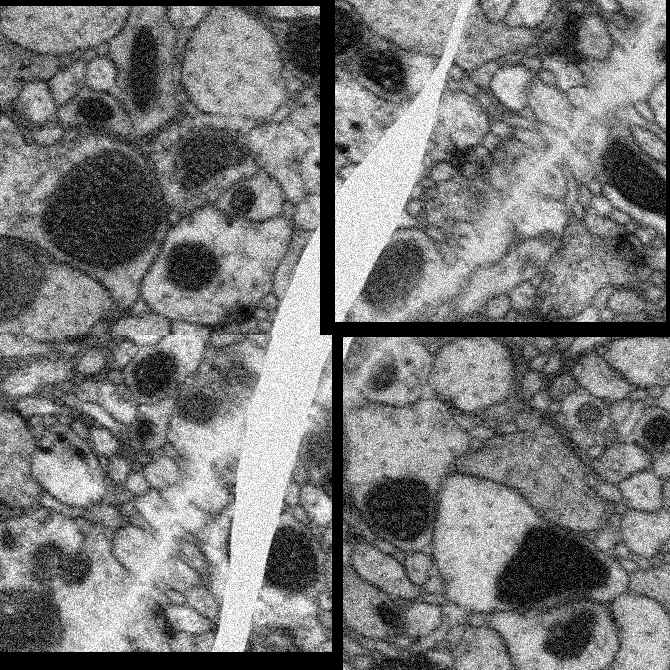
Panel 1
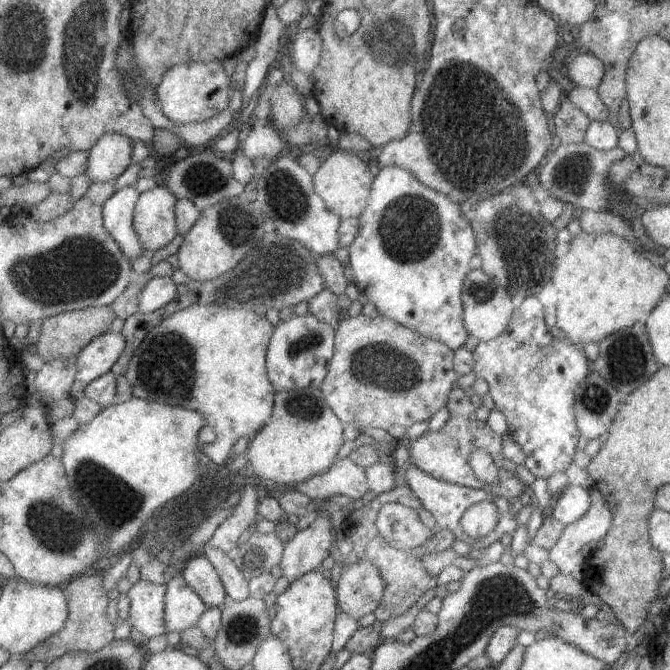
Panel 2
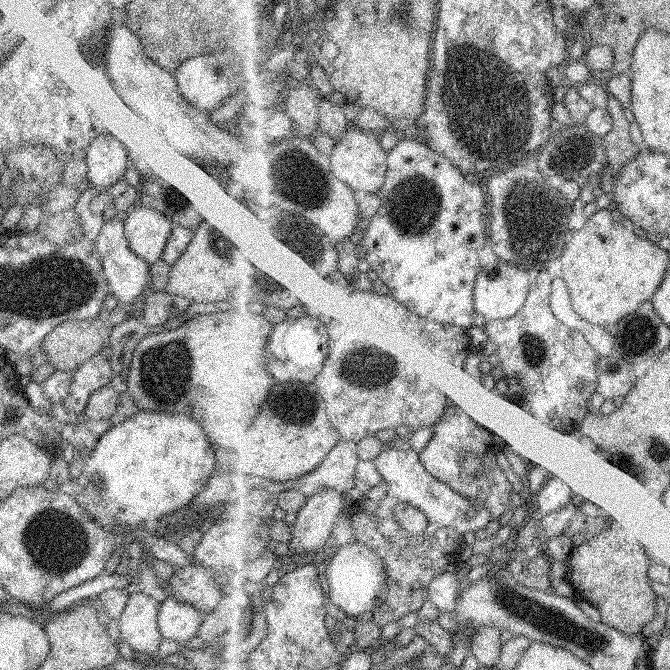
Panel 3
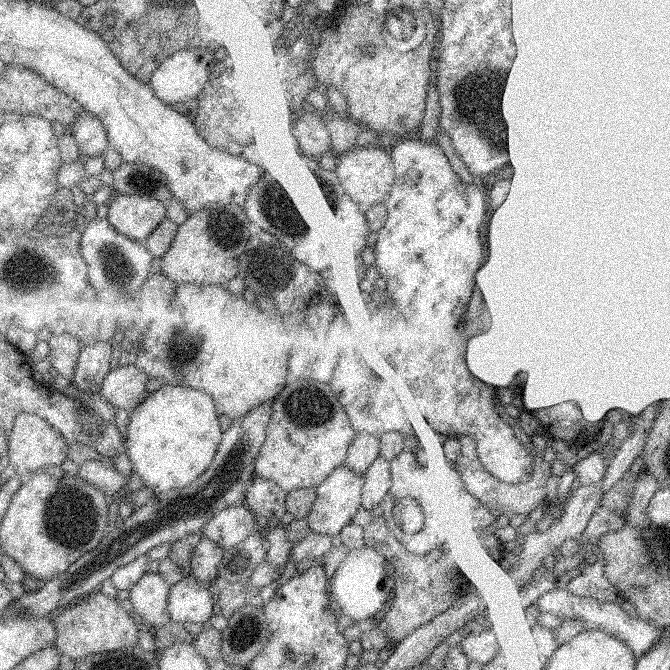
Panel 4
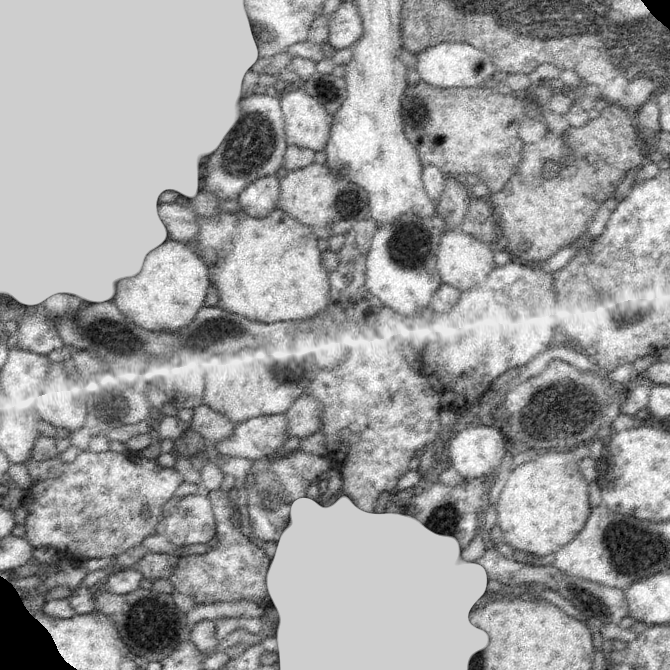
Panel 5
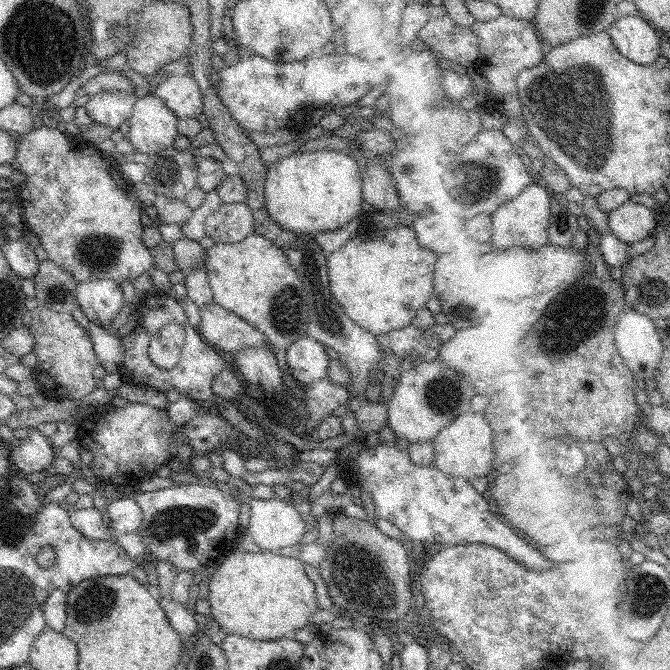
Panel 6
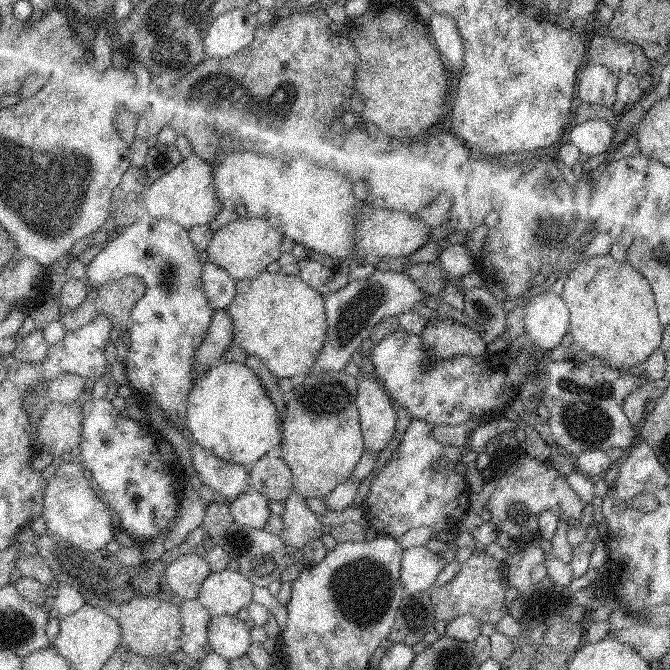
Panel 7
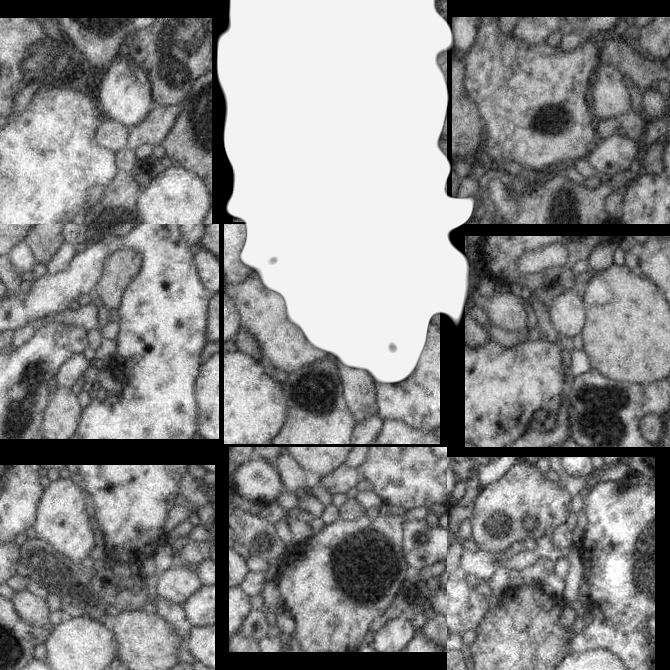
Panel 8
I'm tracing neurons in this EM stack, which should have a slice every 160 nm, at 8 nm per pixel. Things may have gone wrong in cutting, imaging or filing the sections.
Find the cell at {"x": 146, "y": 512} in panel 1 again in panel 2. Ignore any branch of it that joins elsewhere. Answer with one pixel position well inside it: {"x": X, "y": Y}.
{"x": 120, "y": 211}

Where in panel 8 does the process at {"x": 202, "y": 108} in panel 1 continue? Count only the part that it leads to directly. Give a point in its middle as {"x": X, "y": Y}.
{"x": 629, "y": 334}

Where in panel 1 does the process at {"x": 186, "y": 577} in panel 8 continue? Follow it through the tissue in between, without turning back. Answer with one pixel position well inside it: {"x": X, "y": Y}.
{"x": 643, "y": 530}

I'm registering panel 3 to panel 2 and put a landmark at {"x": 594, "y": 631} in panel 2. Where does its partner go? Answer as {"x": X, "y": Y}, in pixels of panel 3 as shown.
{"x": 583, "y": 634}

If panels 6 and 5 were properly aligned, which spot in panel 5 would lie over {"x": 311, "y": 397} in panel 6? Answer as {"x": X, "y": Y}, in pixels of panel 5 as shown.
{"x": 380, "y": 380}

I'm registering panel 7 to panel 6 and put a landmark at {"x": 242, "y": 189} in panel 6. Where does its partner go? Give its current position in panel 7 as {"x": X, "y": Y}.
{"x": 239, "y": 488}

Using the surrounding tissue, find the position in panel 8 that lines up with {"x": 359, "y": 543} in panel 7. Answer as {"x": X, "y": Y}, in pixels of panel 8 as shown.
{"x": 356, "y": 522}

